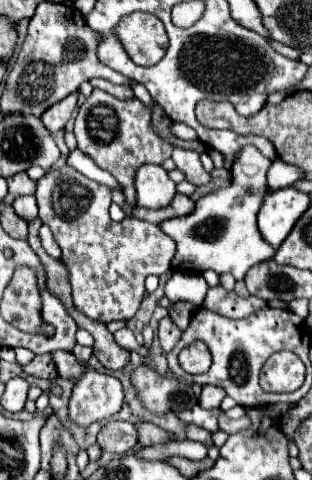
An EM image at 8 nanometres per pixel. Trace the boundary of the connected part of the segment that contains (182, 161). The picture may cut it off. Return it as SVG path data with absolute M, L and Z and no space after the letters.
M176 148L176 150L173 150L172 160L175 162L176 168L186 174L186 180L188 182L192 182L196 186L208 184L210 174L202 168L202 162L200 162L198 152L184 150L184 148Z

